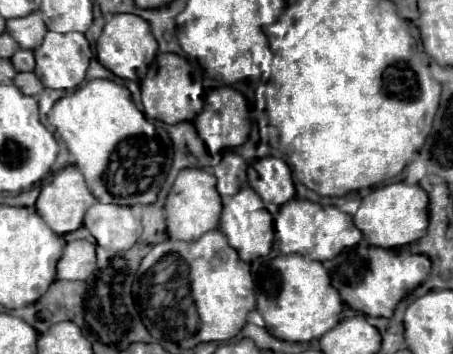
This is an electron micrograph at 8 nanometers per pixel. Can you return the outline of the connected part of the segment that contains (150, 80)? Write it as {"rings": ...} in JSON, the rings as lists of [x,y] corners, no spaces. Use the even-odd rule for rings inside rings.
{"rings":[[[158,53],[141,83],[143,113],[148,115],[148,118],[176,125],[182,121],[192,121],[204,107],[202,85],[192,79],[188,61],[176,53]]]}

